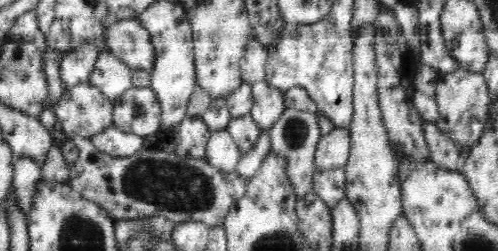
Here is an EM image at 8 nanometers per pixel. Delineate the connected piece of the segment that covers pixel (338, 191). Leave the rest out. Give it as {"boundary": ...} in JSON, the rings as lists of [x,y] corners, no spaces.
{"boundary":[[[345,167],[332,168],[332,170],[315,170],[313,176],[313,191],[330,208],[342,198],[346,198]]]}

